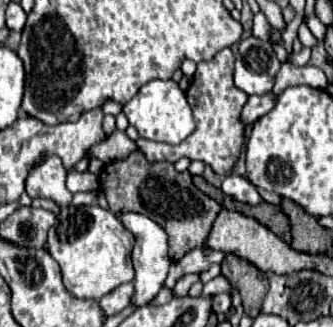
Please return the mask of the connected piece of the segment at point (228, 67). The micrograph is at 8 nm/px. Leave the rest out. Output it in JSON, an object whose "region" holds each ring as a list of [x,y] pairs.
{"region":[[[230,48],[220,50],[212,60],[200,62],[196,74],[192,78],[192,84],[186,92],[188,102],[194,112],[194,122],[196,122],[194,134],[176,146],[140,138],[136,142],[138,150],[144,152],[150,162],[156,162],[156,160],[176,162],[182,156],[188,156],[190,160],[206,162],[208,166],[214,168],[216,174],[232,172],[232,168],[240,156],[242,144],[244,144],[244,124],[240,122],[240,112],[248,100],[248,96],[234,86],[232,74],[234,74],[234,54]]]}

